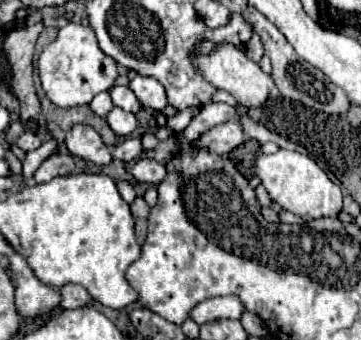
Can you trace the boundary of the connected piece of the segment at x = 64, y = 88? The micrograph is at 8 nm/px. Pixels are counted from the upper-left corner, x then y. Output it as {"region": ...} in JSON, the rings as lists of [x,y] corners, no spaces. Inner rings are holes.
{"region":[[[68,22],[58,30],[58,38],[40,54],[38,74],[46,96],[60,108],[90,104],[96,94],[110,90],[118,78],[116,62],[102,54],[94,30],[90,26],[82,26],[80,22]]]}

